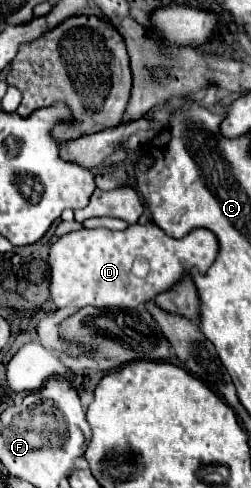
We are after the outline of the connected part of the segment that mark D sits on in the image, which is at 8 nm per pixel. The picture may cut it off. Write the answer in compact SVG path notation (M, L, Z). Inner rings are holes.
M147 223L147 225L129 225L123 231L109 231L109 229L81 229L71 231L63 237L59 237L51 249L49 249L49 267L51 267L51 279L49 279L49 299L57 305L57 309L75 307L81 309L85 305L93 307L141 307L145 301L155 299L157 295L169 291L175 287L185 275L191 273L191 269L197 269L199 273L205 273L213 261L217 259L219 241L213 231L209 229L193 229L181 239L169 237L159 225ZM137 257L137 269L145 269L147 273L139 277L133 269Z

